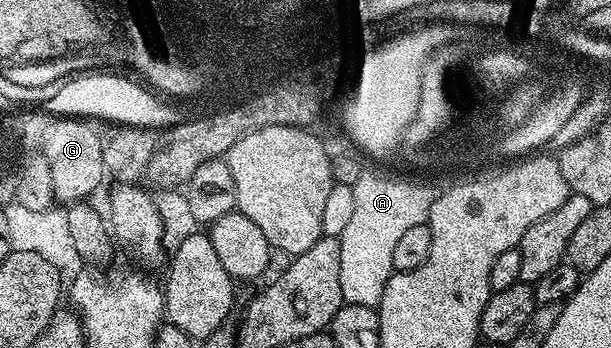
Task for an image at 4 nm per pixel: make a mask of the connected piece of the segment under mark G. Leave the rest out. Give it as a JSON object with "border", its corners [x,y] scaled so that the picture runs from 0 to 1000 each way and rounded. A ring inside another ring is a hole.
{"border":[[[92,336],[72,365],[69,454],[82,474],[82,509],[88,520],[88,563],[100,586],[116,589],[142,575],[170,514],[173,477],[169,468],[167,388],[136,339]]]}

